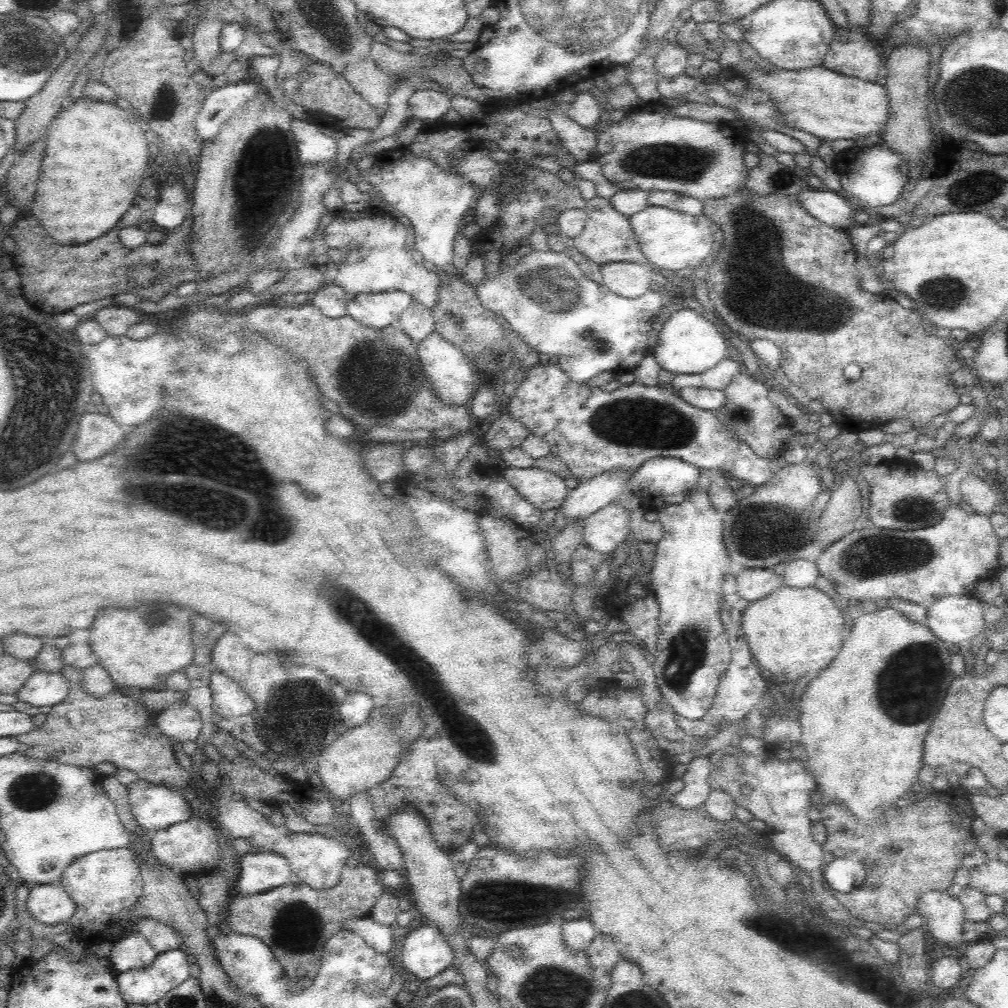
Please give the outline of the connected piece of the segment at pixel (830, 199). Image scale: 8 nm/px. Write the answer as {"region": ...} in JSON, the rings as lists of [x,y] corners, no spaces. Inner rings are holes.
{"region":[[[825,187],[819,189],[804,188],[798,197],[800,205],[814,215],[816,220],[833,227],[848,228],[850,216],[857,210],[841,192],[833,192]]]}

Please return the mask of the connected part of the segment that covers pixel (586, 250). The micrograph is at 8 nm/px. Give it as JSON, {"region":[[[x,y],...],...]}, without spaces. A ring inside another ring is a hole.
{"region":[[[596,197],[588,201],[584,208],[587,219],[582,232],[569,240],[570,245],[579,250],[588,261],[600,266],[610,262],[634,262],[648,264],[640,250],[629,217],[616,212],[610,200]]]}

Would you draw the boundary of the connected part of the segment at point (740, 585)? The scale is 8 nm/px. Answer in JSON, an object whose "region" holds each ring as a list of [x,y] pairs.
{"region":[[[743,568],[736,569],[735,581],[737,593],[749,603],[754,603],[760,598],[767,598],[783,584],[783,575],[772,570]]]}

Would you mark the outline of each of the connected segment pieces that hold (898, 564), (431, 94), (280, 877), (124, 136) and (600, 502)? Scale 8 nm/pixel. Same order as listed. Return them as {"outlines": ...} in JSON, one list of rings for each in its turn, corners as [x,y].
{"outlines":[[[[958,504],[946,508],[940,522],[934,526],[916,530],[882,530],[866,524],[863,529],[854,529],[844,538],[826,545],[817,556],[818,572],[827,580],[834,582],[840,596],[852,600],[878,600],[878,598],[900,598],[909,600],[924,607],[945,596],[975,597],[974,584],[982,580],[982,576],[990,576],[999,566],[999,538],[992,526],[990,517],[980,513],[968,514]]],[[[415,90],[408,99],[412,119],[439,121],[451,108],[450,94],[436,90]]],[[[248,853],[240,861],[240,878],[234,882],[233,895],[266,893],[290,882],[293,874],[287,858],[276,853]]],[[[83,96],[50,123],[38,190],[30,208],[48,236],[60,244],[93,241],[114,228],[132,206],[153,154],[148,150],[151,142],[146,142],[151,138],[146,138],[139,120],[112,102],[94,102]]],[[[610,470],[578,483],[566,495],[561,511],[568,522],[588,518],[590,514],[614,503],[619,494],[628,489],[631,474],[623,470]]]]}

